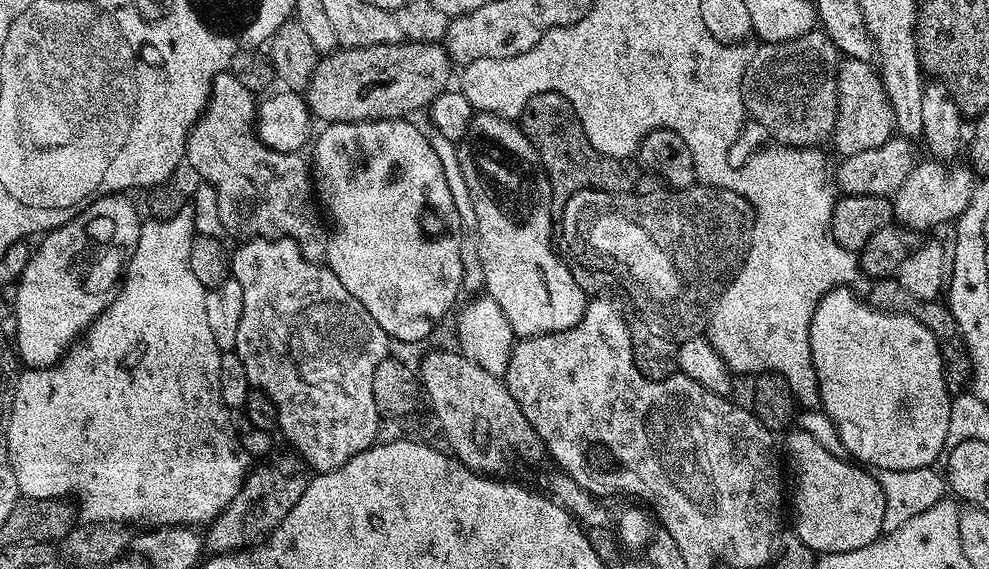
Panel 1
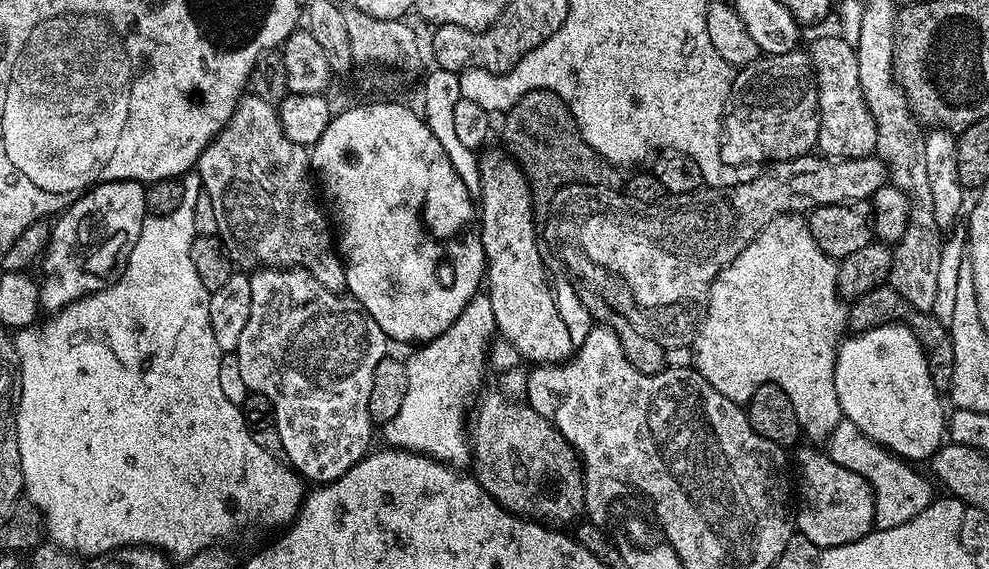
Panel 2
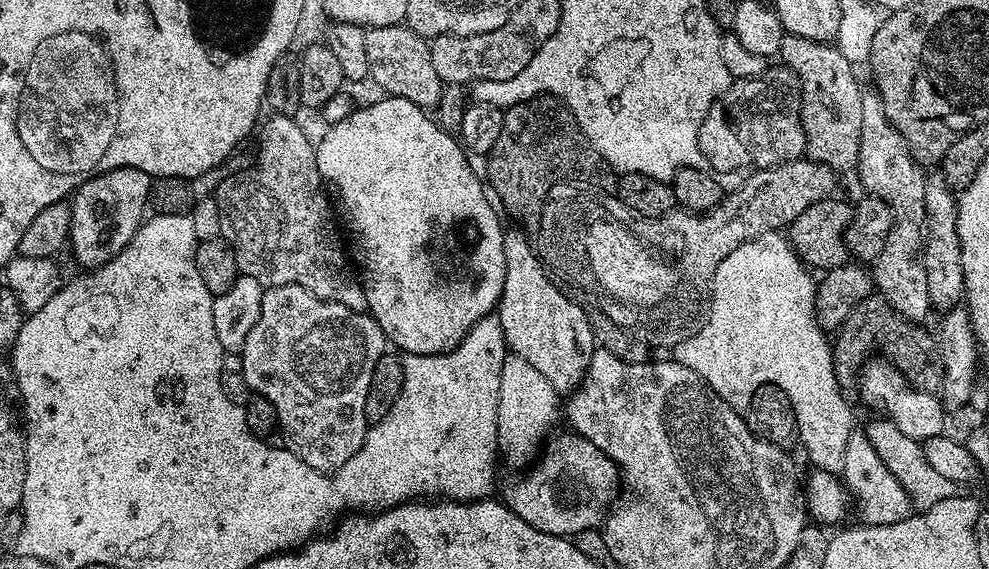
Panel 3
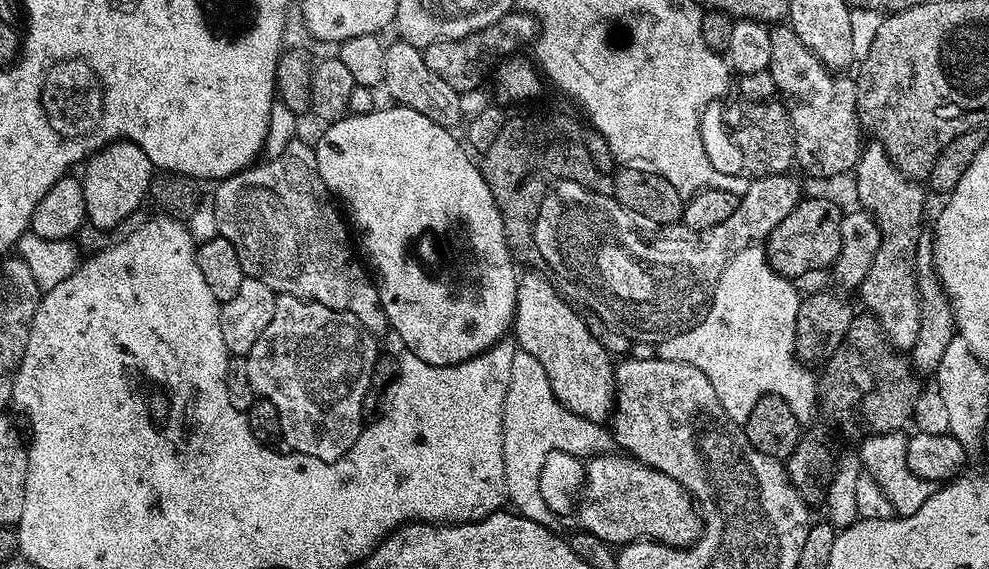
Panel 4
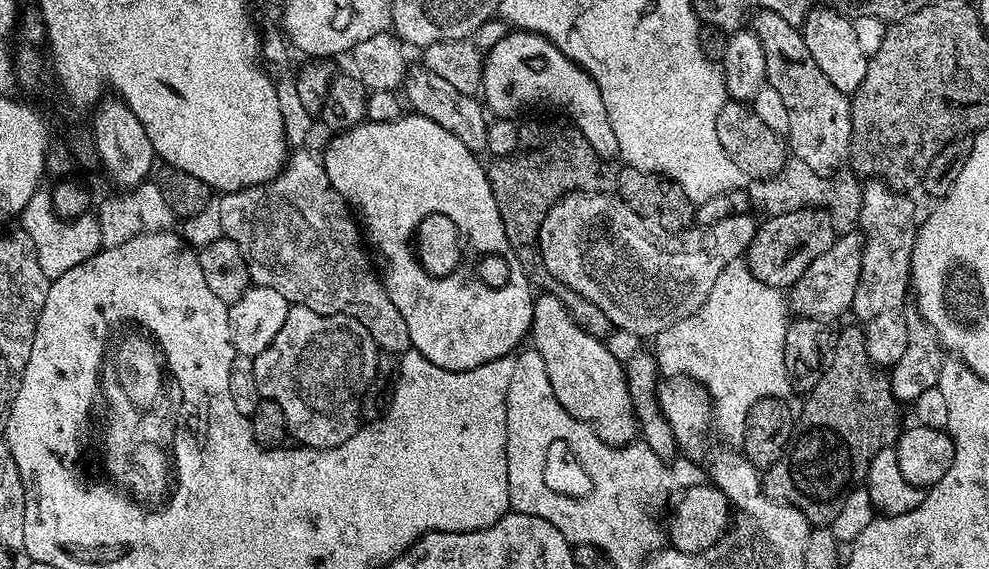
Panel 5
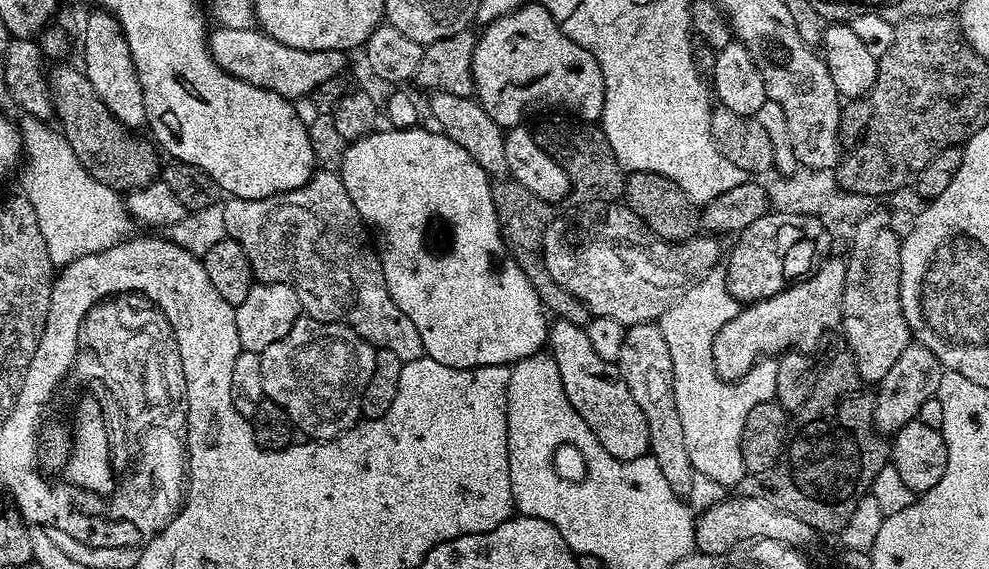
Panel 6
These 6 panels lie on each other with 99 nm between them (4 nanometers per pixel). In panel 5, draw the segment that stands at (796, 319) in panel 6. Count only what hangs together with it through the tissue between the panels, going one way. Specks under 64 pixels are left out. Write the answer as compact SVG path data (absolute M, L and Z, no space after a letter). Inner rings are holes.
M849 230L837 235L836 240L826 250L826 254L818 254L814 262L794 282L790 289L790 308L797 317L813 316L816 320L831 321L832 316L847 313L854 302L854 290L858 290L858 278L862 272L862 250L864 237L859 231Z

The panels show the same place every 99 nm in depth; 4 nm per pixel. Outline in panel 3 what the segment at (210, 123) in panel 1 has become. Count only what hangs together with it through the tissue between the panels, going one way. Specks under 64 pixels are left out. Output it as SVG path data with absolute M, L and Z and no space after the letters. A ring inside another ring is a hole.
M275 114L269 117L268 121L263 121L264 149L260 152L260 161L253 168L244 168L241 172L226 177L214 189L220 219L220 236L227 240L234 250L240 275L258 278L260 284L270 288L297 284L323 300L341 304L355 312L368 312L364 285L358 279L357 273L348 269L350 256L346 251L345 241L343 244L340 241L341 233L335 232L338 224L334 219L334 208L330 203L326 185L320 178L314 140L295 124L297 121L293 117Z

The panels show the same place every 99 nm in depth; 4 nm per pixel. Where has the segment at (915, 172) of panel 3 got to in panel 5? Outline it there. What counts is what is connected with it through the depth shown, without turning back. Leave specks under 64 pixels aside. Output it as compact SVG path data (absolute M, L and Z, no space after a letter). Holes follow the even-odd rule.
M869 179L863 190L858 225L858 231L864 237L862 272L850 312L856 315L855 323L864 331L866 350L872 363L888 370L902 358L908 341L904 310L910 300L912 247L916 241L918 216L916 220L913 197L896 192L883 180Z

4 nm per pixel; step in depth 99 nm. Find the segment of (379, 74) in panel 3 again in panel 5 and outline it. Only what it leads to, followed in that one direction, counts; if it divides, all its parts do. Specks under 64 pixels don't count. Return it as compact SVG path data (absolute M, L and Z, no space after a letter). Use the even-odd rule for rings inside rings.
M423 66L412 68L405 75L402 96L407 107L409 104L412 107L409 109L415 115L425 116L438 122L438 126L442 126L442 130L450 130L450 134L454 134L454 138L458 138L458 142L462 142L462 146L466 146L472 152L480 154L485 151L490 120L486 115L485 105L476 96L467 96L454 90L454 86L450 86L450 82L438 78L438 74L434 74Z

